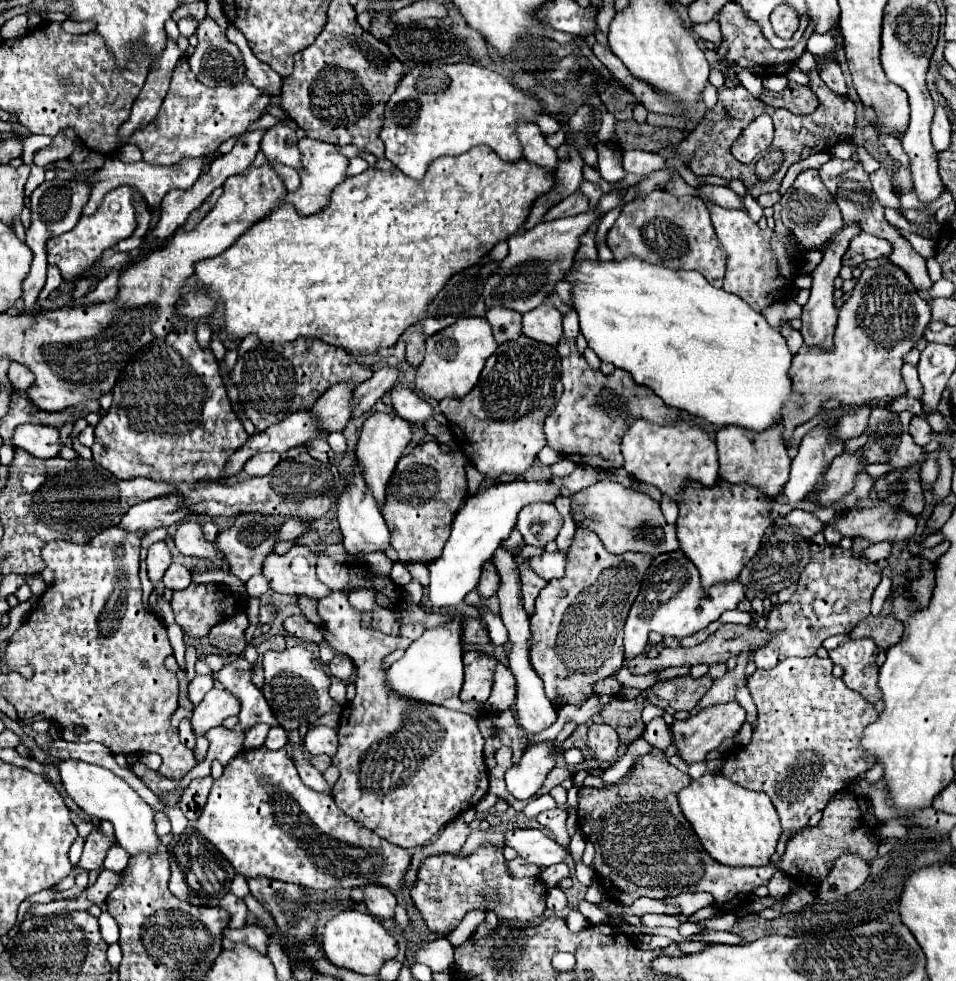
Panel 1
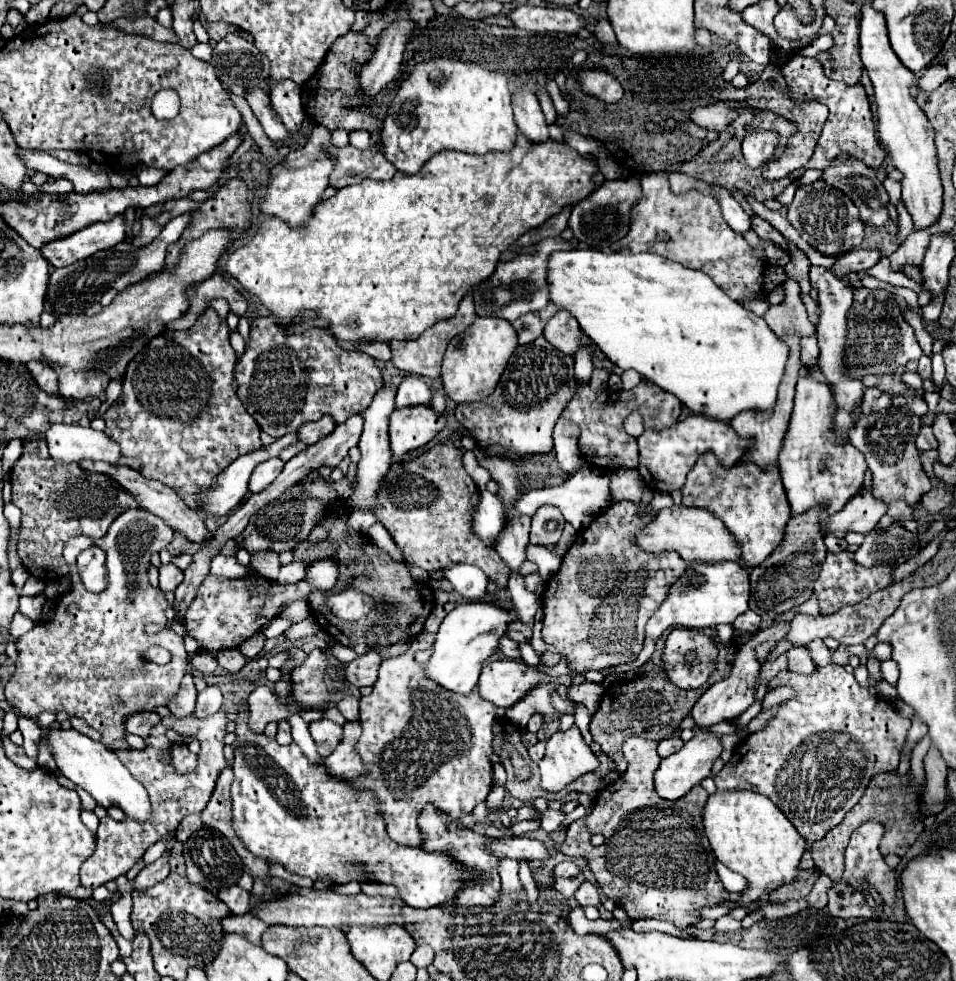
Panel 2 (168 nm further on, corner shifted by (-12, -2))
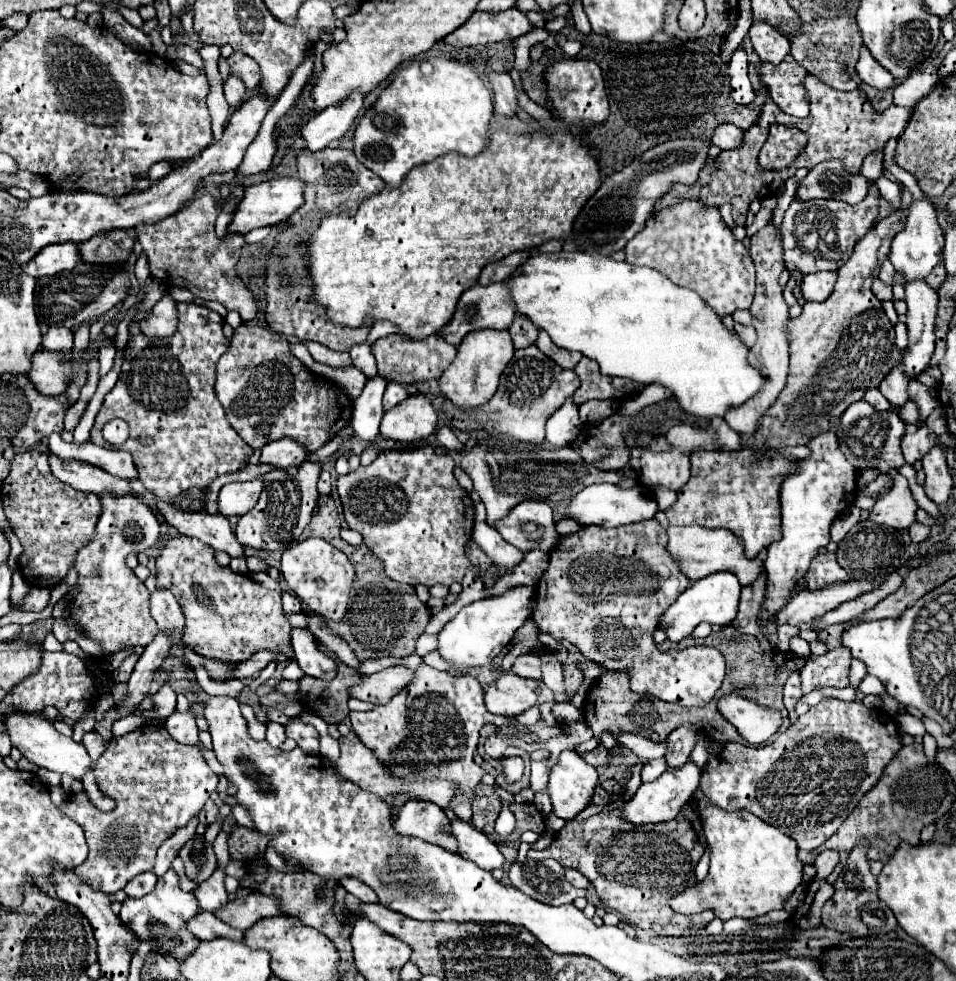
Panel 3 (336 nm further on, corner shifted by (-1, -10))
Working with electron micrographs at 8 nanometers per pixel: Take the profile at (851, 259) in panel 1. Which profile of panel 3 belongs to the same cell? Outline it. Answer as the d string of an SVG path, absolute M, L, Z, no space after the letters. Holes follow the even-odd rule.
M837 270L833 272L819 272L819 274L807 274L803 276L803 296L809 302L823 302L831 292L833 292L833 284L837 278Z

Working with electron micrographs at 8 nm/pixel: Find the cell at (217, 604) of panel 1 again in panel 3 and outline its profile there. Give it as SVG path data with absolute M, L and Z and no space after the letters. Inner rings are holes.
M179 536L171 538L157 558L157 586L161 586L161 562L185 562L169 580L169 590L175 594L185 614L181 642L201 656L233 664L247 660L261 648L283 650L287 658L293 658L293 652L287 648L289 622L283 618L281 590L269 590L251 576L221 568L213 554L215 550L207 544Z

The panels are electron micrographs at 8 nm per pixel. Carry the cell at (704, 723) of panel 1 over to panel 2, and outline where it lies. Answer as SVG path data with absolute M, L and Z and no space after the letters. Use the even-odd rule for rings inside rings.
M708 730L696 732L696 736L682 746L682 750L678 750L676 754L672 754L670 758L664 758L660 762L656 776L654 776L654 790L664 800L680 800L696 784L700 784L704 778L708 778L712 774L712 762L720 756L720 752L722 752L722 744L712 732L708 732Z

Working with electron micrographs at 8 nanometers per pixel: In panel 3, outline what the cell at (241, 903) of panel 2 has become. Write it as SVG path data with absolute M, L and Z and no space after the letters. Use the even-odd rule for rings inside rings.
M217 866L215 874L207 882L197 886L195 896L199 900L199 908L201 910L215 912L215 910L219 910L219 906L225 906L229 902L223 882L225 882L225 868Z

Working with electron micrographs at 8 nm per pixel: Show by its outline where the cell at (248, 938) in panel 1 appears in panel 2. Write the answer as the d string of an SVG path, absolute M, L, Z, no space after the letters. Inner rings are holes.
M246 912L242 916L230 914L230 916L222 918L222 930L224 932L240 934L240 936L248 938L254 944L260 944L260 936L266 932L266 928L268 926L260 918L256 918L254 914L250 914L250 912Z

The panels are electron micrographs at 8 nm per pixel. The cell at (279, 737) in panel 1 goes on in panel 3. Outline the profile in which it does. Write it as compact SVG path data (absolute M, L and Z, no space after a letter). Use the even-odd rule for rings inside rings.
M269 722L267 724L267 742L273 746L273 748L279 748L283 742L285 742L285 728L281 724L275 724L275 722Z

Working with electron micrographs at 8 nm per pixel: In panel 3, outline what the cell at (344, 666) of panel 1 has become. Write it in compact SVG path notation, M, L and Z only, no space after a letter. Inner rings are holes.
M401 666L385 668L381 672L363 676L359 684L351 686L349 694L363 702L383 704L383 702L389 702L401 688L405 688L411 682L411 674L413 674L411 670Z

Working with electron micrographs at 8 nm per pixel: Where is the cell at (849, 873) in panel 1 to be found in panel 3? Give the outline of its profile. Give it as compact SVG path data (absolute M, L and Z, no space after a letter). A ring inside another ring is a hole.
M867 840L859 842L855 850L851 850L847 864L843 872L839 874L837 882L833 884L835 894L825 902L821 924L829 930L837 932L849 932L857 936L885 936L895 930L897 920L891 912L891 908L879 898L879 884L877 878L871 874L869 860L867 860Z

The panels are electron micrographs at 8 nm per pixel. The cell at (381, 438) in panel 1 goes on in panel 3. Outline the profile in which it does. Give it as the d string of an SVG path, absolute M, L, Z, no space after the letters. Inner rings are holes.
M423 394L403 400L385 412L381 420L381 438L393 442L427 440L437 428L437 412Z

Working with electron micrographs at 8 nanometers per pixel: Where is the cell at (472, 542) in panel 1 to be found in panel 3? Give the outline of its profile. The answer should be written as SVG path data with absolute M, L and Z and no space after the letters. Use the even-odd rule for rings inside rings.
M591 484L585 490L577 492L575 498L565 506L565 516L575 520L579 526L603 526L613 528L621 524L631 524L639 520L649 520L657 512L657 502L651 492L635 486L631 490L621 490L615 484Z

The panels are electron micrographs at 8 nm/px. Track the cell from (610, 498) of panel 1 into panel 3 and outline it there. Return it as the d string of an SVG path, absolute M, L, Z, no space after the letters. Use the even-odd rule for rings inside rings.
M689 524L689 526L669 526L667 536L669 536L667 552L675 558L679 570L693 582L703 576L727 570L739 578L743 587L751 584L763 570L763 564L759 560L745 558L743 544L739 538L735 538L735 534L731 530L721 530L721 528L711 530L711 528L703 528L697 524Z

